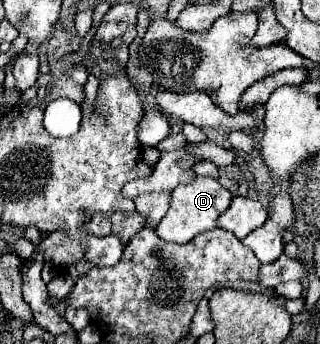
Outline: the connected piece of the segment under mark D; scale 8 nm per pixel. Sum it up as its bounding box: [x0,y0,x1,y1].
[155,176,231,244]

